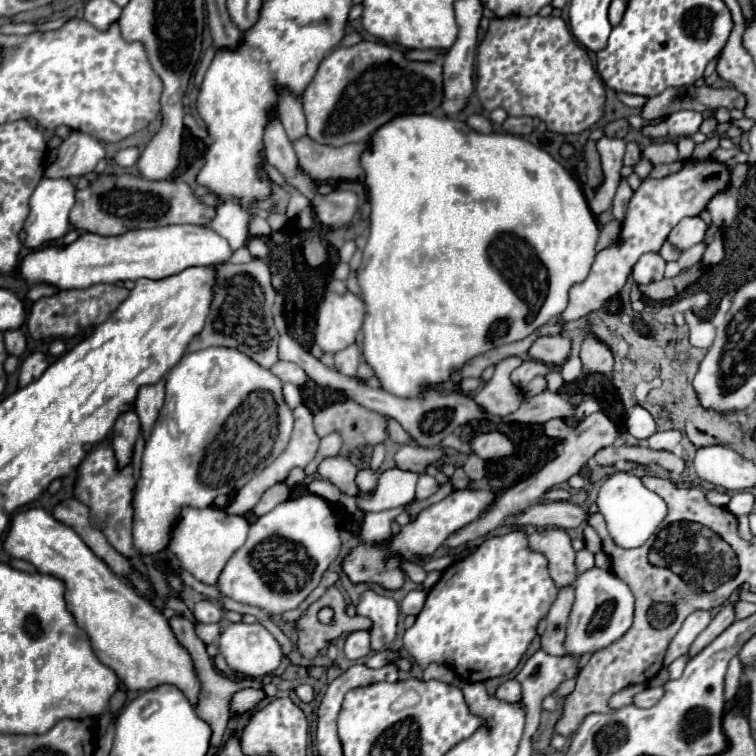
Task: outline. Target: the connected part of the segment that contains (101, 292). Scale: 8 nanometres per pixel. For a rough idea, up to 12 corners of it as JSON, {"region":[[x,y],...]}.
{"region":[[118,284],[58,290],[30,306],[34,340],[74,338],[128,298]]}

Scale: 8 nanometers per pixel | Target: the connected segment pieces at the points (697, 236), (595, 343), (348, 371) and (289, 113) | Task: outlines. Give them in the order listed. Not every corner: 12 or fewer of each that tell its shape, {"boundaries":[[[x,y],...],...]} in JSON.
{"boundaries":[[[700,216],[680,220],[668,240],[680,250],[704,240],[706,222]],[[596,338],[580,348],[584,374],[612,374],[612,352]],[[356,344],[334,356],[336,370],[356,376],[362,350]],[[282,94],[280,120],[290,142],[306,134],[298,98]]]}

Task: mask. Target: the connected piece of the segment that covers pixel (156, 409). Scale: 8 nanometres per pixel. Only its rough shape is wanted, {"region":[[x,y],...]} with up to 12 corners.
{"region":[[164,380],[140,388],[134,408],[146,440],[164,404]]}

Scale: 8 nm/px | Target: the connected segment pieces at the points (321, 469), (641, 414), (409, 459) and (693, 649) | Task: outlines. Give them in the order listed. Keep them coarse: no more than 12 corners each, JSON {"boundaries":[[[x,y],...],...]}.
{"boundaries":[[[346,456],[324,458],[318,474],[356,496],[356,466]],[[640,406],[628,414],[626,428],[646,440],[656,432],[654,418]],[[402,446],[396,466],[424,474],[442,460],[442,448]],[[726,604],[690,646],[696,656],[736,620],[734,604]]]}

